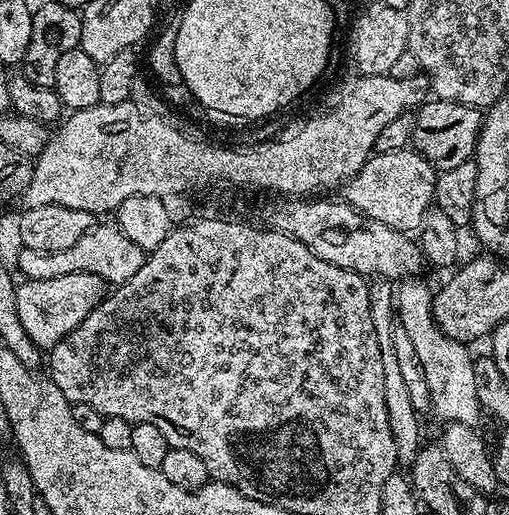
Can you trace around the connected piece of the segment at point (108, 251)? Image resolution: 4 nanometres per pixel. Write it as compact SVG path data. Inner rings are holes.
M115 224L94 225L92 230L88 230L83 237L75 240L75 244L71 244L71 248L63 248L63 252L48 254L38 250L22 249L20 253L16 269L18 271L21 269L25 278L51 280L55 276L67 276L75 272L91 272L95 276L104 278L109 284L120 284L131 280L131 276L135 276L135 272L139 272L139 268L143 268L147 257L146 251L141 250L139 244L134 244L129 240Z

